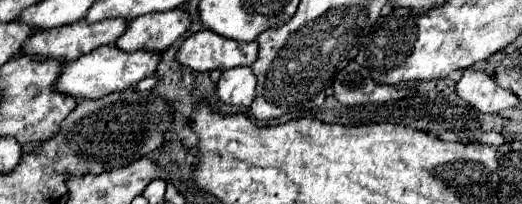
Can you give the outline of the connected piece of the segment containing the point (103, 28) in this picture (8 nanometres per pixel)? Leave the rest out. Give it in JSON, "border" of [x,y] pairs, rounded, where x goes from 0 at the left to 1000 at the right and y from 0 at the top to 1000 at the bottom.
{"border":[[[149,98],[142,118],[130,118],[130,127],[115,127],[115,137],[100,137],[100,147],[84,147],[77,167],[61,167],[50,216],[46,216],[46,245],[42,265],[65,265],[73,284],[119,284],[123,304],[134,304],[134,294],[146,294],[153,284],[157,265],[169,265],[172,245],[188,235],[188,225],[199,225],[199,216],[218,216],[222,186],[230,167],[238,167],[238,147],[245,137],[249,108],[230,108],[230,98],[215,98],[215,108],[161,108]]]}

